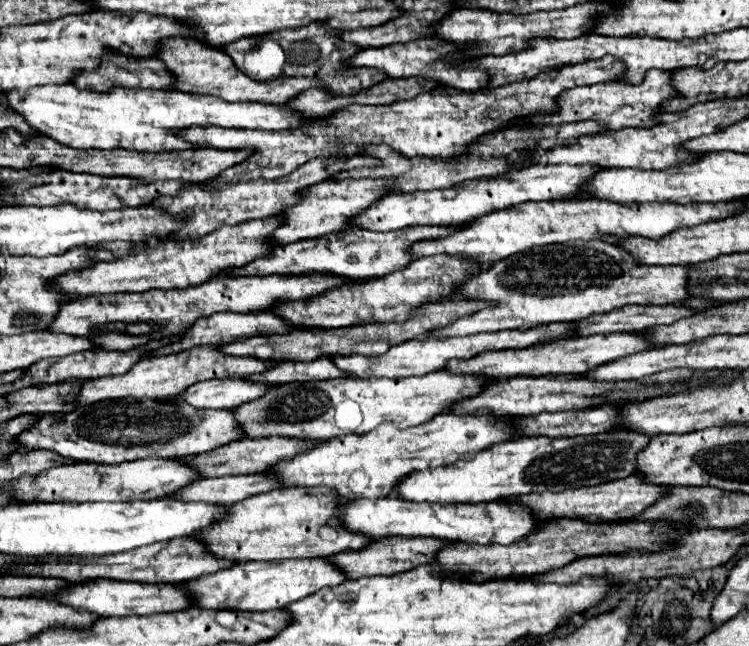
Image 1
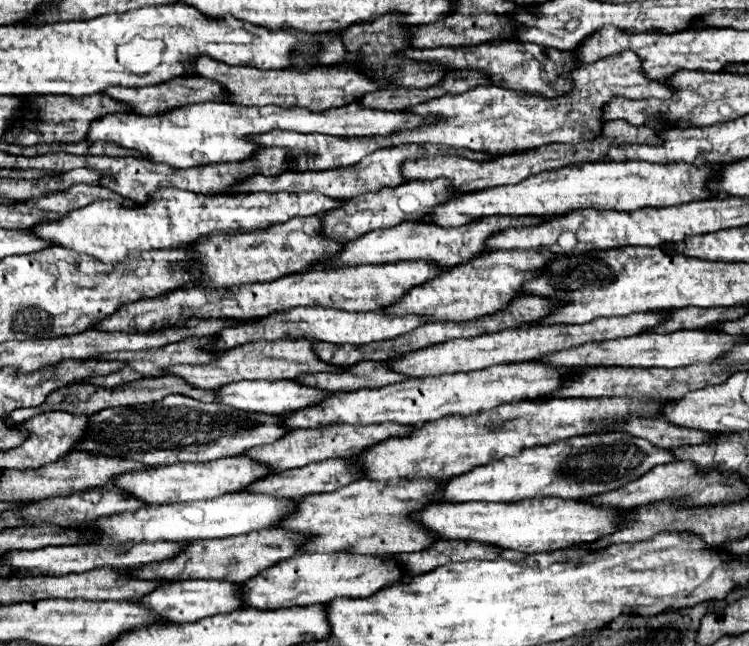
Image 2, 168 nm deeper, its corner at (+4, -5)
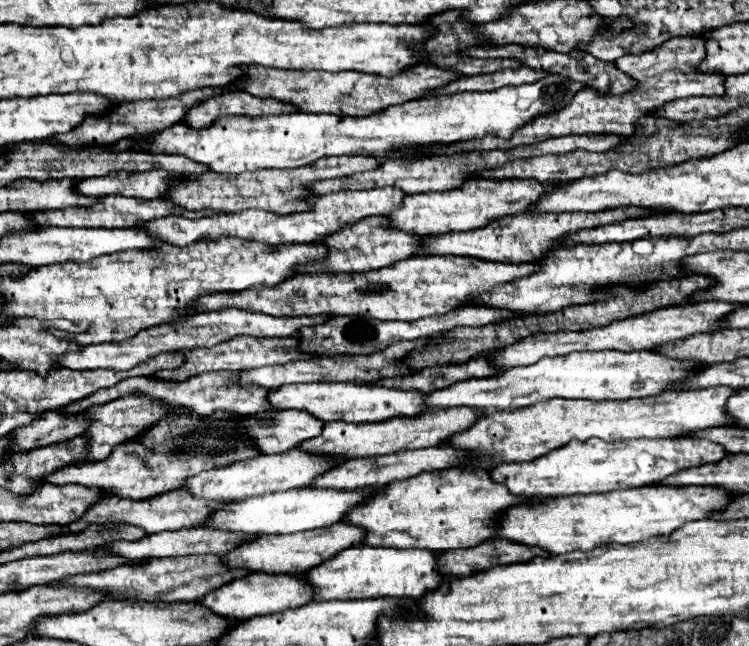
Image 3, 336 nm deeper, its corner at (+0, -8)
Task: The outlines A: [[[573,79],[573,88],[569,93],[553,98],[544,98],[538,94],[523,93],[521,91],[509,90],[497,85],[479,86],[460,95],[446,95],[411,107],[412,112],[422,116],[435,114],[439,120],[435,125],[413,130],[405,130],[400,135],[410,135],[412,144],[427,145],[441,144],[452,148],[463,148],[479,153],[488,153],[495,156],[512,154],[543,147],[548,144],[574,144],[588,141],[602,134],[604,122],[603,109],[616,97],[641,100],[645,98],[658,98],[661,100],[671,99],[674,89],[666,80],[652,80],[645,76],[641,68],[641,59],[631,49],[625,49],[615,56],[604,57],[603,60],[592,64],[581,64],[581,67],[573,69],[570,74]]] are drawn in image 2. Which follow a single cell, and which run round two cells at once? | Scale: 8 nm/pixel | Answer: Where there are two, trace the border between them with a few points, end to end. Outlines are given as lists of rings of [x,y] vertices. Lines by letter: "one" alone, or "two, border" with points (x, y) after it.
A: one

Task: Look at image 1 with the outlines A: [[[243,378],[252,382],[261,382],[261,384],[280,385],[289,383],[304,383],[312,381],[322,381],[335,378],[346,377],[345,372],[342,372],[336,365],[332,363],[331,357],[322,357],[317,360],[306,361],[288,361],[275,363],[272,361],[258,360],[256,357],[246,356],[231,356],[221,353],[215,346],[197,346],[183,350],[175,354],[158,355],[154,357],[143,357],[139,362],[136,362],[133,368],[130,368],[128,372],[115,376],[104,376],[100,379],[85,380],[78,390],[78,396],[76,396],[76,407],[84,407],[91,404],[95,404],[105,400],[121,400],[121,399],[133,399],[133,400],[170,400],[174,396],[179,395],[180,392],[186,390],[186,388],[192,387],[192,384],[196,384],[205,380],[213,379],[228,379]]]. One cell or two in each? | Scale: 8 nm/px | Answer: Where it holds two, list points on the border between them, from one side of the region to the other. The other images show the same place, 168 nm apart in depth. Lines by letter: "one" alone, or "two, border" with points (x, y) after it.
A: two, border (275, 365), (266, 370), (242, 377)

